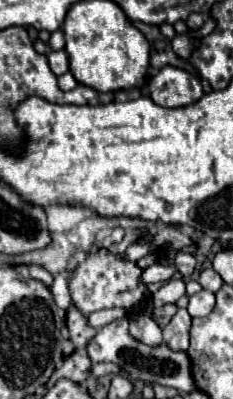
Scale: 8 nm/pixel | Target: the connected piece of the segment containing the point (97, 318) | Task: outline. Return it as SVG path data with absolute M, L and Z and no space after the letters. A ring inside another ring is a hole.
M106 309L106 311L96 311L96 313L90 313L88 317L86 317L86 321L88 321L88 325L92 327L92 329L102 329L104 325L108 325L110 321L114 321L114 319L122 319L122 317L126 317L126 311L124 309Z

